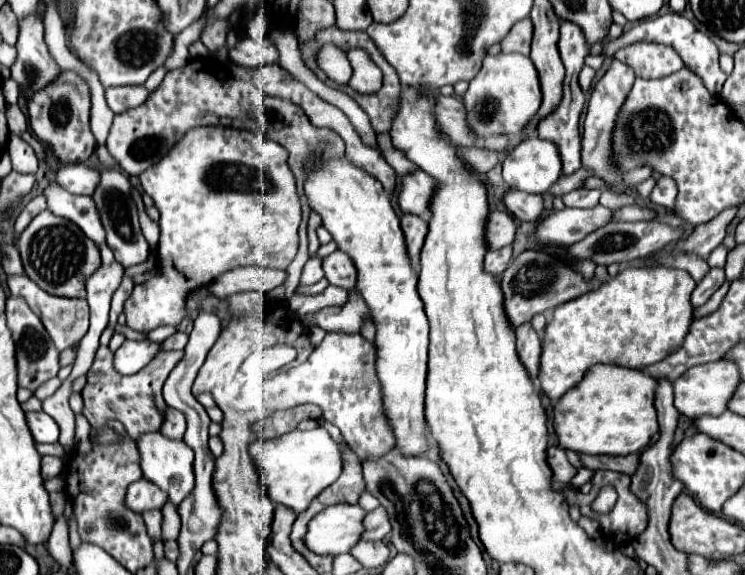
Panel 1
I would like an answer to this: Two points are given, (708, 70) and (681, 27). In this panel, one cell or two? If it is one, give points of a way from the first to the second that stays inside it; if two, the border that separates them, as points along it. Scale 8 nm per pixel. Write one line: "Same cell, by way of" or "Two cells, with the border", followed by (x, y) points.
Same cell, by way of (680, 42)

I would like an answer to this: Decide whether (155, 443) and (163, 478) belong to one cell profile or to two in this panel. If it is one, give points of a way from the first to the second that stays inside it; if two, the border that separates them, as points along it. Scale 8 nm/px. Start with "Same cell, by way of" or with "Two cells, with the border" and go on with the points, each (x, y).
Same cell, by way of (161, 462)

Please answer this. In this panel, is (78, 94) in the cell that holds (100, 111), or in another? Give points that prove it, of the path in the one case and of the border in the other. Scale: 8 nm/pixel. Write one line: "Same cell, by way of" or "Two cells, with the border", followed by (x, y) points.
Two cells, with the border (79, 73), (86, 81), (91, 92), (90, 126), (96, 137), (97, 145)

